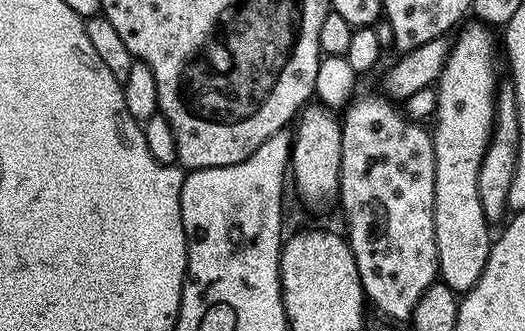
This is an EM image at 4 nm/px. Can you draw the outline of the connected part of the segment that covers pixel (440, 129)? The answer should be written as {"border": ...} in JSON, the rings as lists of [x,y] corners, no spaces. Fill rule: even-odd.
{"border":[[[483,23],[465,24],[455,34],[448,50],[440,80],[434,88],[440,95],[440,106],[436,108],[434,126],[431,130],[434,159],[436,160],[436,182],[434,183],[434,227],[436,228],[436,246],[438,247],[439,280],[449,285],[457,295],[463,295],[478,283],[486,267],[486,259],[492,250],[493,238],[488,237],[490,222],[482,211],[478,199],[478,171],[486,155],[486,147],[492,141],[492,126],[496,124],[496,95],[492,85],[492,52],[496,45],[492,42],[493,30]]]}

